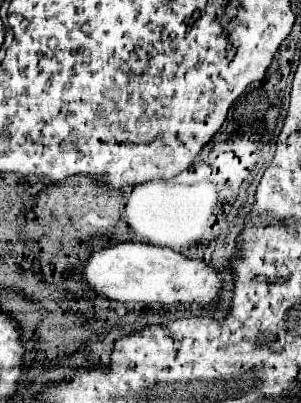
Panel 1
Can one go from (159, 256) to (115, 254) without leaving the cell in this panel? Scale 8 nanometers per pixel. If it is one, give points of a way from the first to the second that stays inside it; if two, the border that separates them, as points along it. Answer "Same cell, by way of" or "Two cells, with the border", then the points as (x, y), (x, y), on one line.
Same cell, by way of (137, 256)

